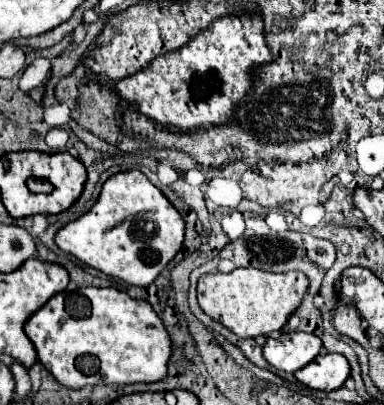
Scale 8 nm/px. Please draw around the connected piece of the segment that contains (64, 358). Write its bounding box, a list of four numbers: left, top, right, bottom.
[24,288,172,388]

